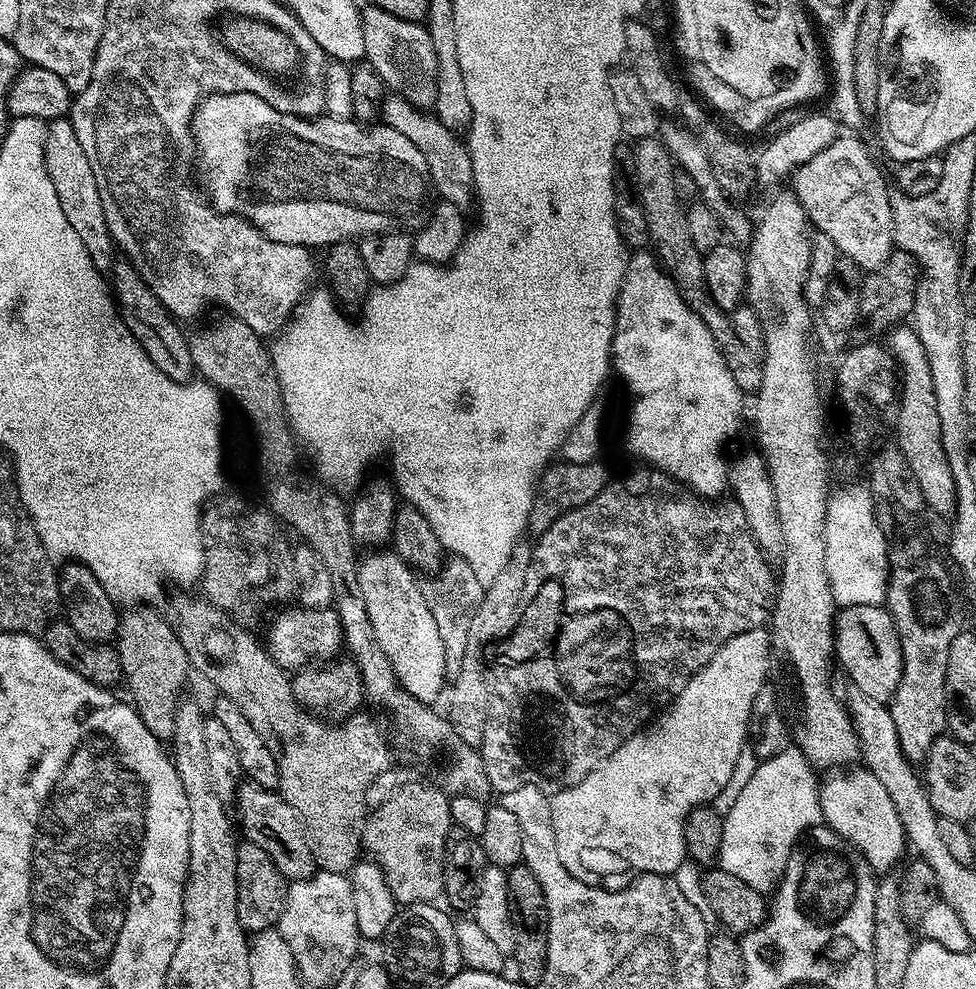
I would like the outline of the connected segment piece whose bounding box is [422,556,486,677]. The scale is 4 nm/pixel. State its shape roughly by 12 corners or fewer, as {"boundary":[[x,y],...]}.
{"boundary":[[445,559],[423,581],[449,677],[484,597],[470,562]]}

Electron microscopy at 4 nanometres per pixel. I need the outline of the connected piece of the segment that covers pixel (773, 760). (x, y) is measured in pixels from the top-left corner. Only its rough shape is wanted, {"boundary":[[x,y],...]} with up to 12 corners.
{"boundary":[[795,746],[759,761],[723,813],[719,867],[771,893],[822,820]]}

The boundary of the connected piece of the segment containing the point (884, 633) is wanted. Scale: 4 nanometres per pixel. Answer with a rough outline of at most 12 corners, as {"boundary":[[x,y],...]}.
{"boundary":[[887,607],[840,608],[834,660],[888,704],[902,646]]}

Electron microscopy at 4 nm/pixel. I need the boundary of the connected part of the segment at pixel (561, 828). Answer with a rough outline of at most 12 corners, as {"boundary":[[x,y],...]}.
{"boundary":[[734,634],[655,719],[551,797],[562,866],[672,876],[770,676]]}

